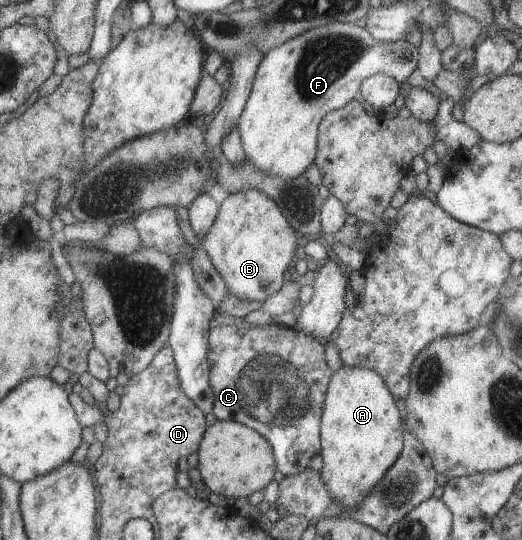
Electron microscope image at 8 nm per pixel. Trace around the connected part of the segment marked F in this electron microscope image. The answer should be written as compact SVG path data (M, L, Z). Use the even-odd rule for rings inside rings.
M335 22L313 28L269 50L259 64L253 89L238 122L246 159L265 174L293 180L309 168L317 156L318 129L323 116L346 106L359 94L361 84L373 74L384 73L399 84L418 68L419 50L406 41L379 42L355 23Z

